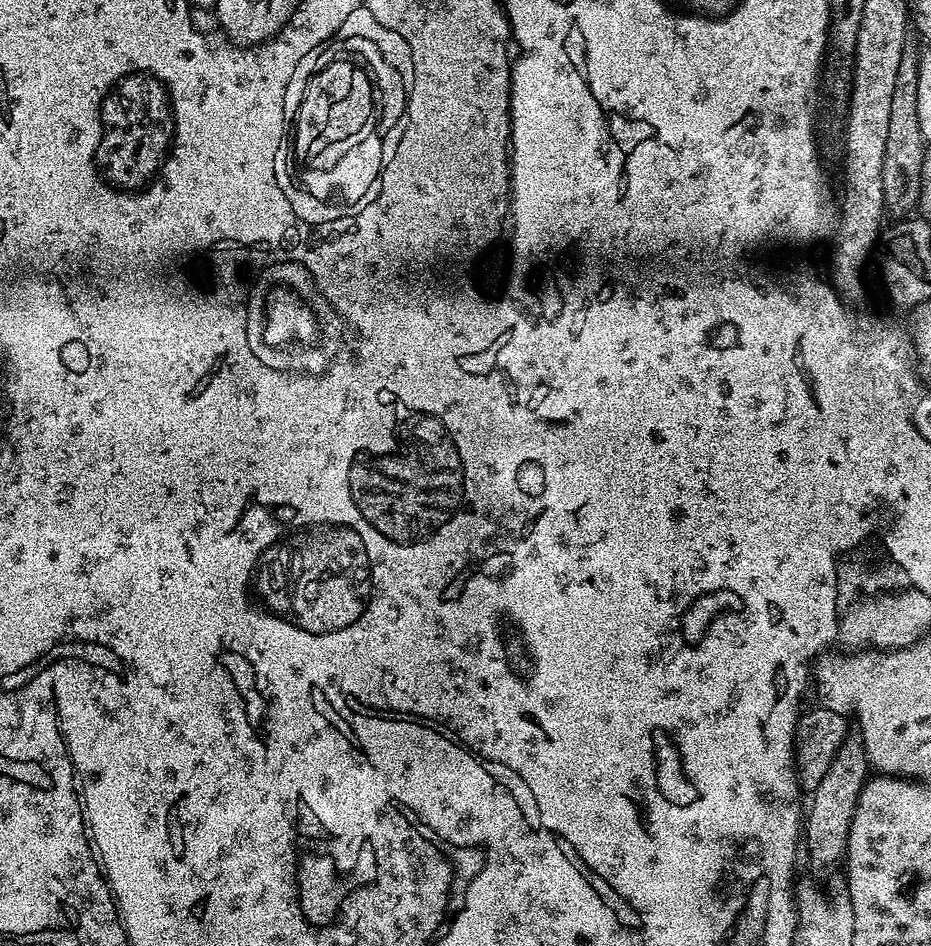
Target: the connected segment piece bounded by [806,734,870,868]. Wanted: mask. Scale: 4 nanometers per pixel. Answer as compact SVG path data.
M849 735L838 750L834 762L826 770L822 782L811 793L812 810L806 814L806 844L813 860L820 866L832 868L838 860L845 859L848 850L848 835L852 825L852 815L865 780L869 779L870 765L864 753L864 742L859 735Z

